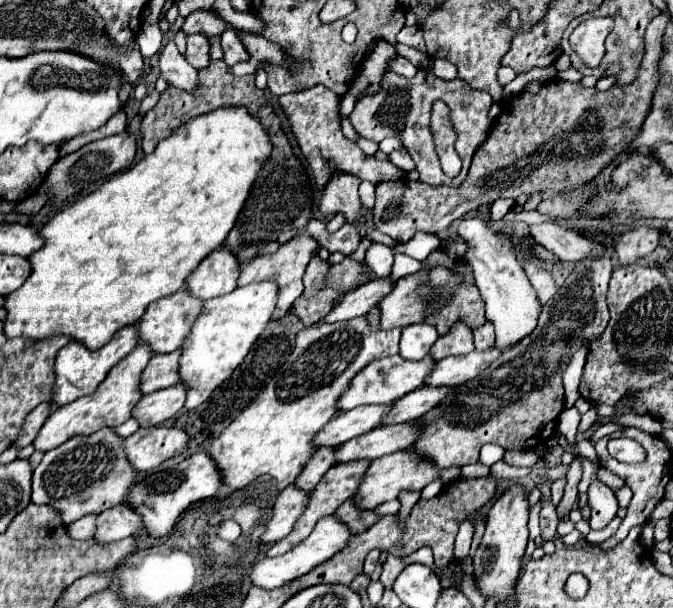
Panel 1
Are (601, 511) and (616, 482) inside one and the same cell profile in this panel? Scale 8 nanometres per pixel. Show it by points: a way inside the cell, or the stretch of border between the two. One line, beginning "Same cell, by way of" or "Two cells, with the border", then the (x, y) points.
Two cells, with the border (595, 478), (598, 478), (602, 483), (605, 483), (608, 487), (611, 487), (615, 492)

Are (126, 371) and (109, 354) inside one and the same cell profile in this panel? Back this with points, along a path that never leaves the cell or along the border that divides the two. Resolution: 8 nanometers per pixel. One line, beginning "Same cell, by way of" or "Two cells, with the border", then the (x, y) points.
Two cells, with the border (77, 399), (94, 393), (100, 386), (100, 383), (110, 374), (110, 371), (118, 363), (121, 363), (123, 358), (130, 355), (139, 345), (140, 341)

